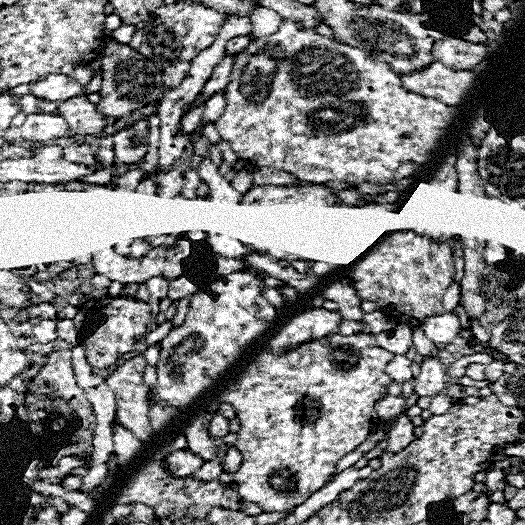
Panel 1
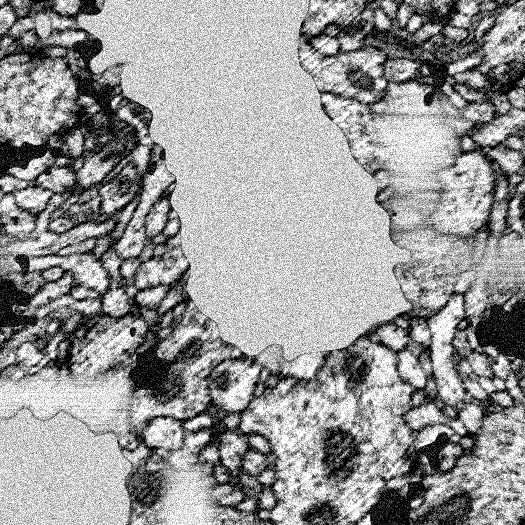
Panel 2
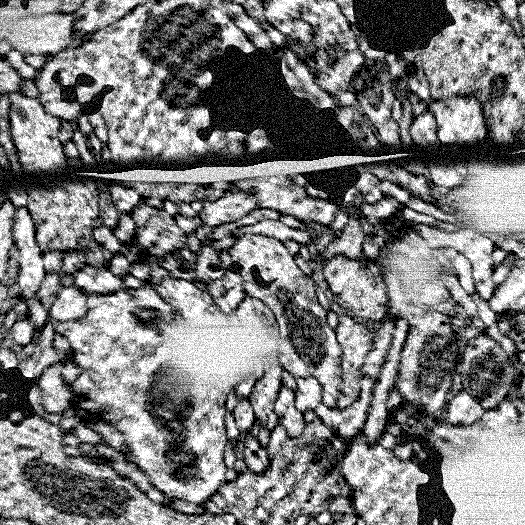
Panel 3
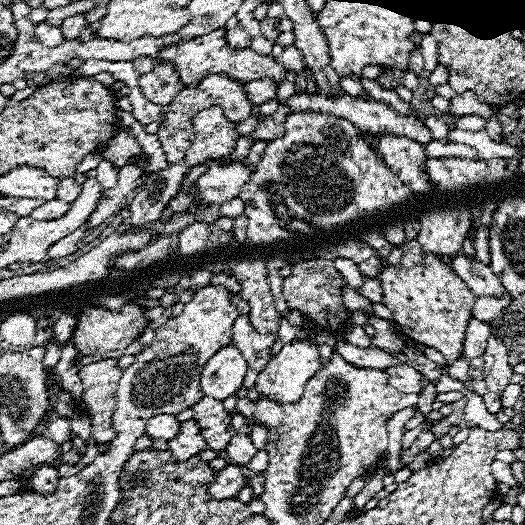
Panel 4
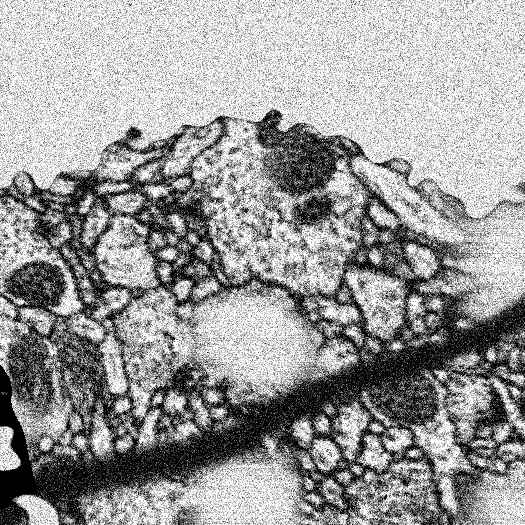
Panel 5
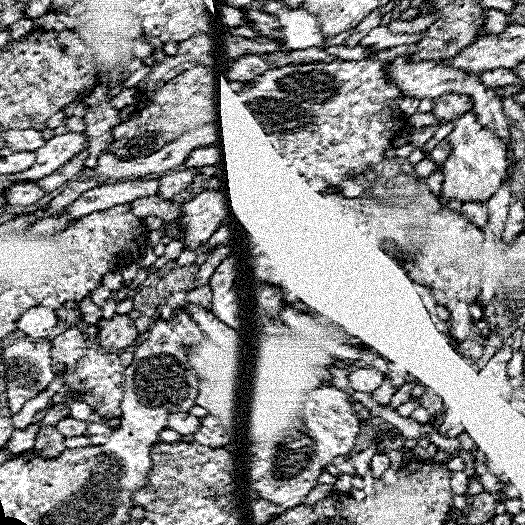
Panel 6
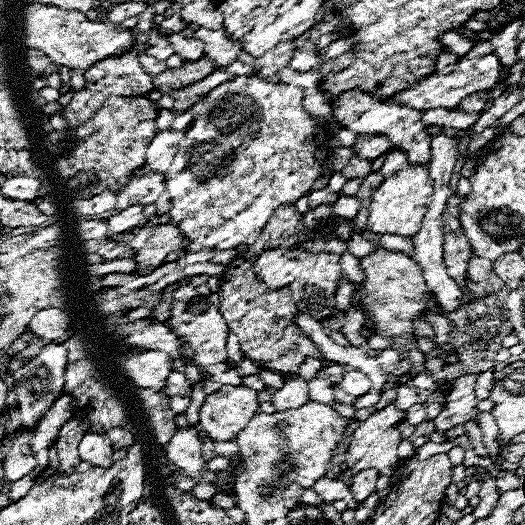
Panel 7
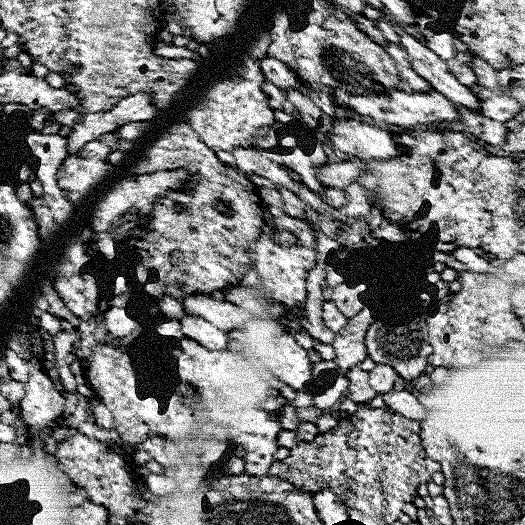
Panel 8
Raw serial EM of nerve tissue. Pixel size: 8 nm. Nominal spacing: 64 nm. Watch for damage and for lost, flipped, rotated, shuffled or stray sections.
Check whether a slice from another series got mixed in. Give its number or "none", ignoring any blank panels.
none

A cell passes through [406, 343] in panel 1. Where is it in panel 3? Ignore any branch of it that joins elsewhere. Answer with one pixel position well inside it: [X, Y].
[90, 279]

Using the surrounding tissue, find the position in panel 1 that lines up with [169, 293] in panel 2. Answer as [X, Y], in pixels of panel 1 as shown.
[177, 283]

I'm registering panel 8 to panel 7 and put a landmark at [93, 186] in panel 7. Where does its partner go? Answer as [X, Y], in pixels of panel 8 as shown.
[339, 71]

